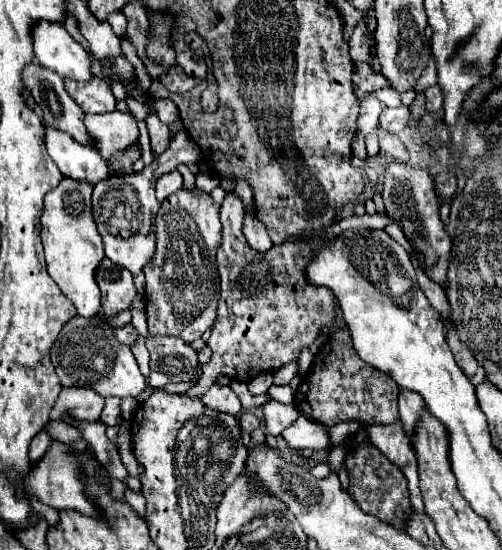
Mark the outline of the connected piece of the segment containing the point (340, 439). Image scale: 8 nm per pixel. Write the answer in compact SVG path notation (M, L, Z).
M338 423L334 427L328 427L330 429L330 437L334 441L334 445L340 445L348 439L348 435L354 435L358 429L362 427L362 423Z

